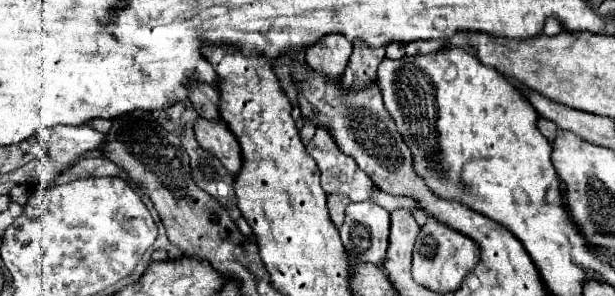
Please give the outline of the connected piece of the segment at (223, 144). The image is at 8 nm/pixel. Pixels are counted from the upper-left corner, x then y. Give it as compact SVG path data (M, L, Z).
M198 119L194 129L196 129L198 143L206 151L212 151L232 175L238 175L244 159L242 159L242 149L238 145L238 139L234 137L234 133L230 133L228 125L214 123L208 119Z

